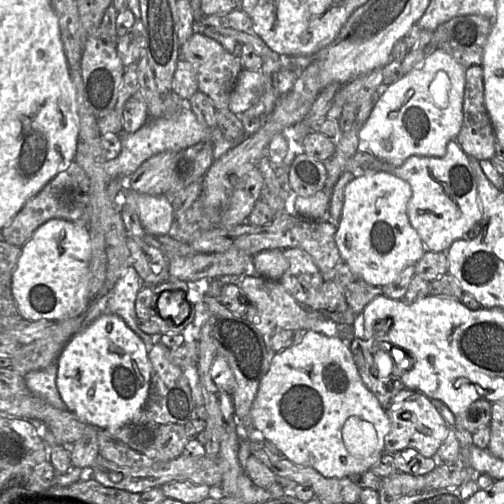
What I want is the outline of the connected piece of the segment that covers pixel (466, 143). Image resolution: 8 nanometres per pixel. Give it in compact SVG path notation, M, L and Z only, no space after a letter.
M481 65L465 72L463 123L456 141L469 157L479 161L495 155L496 138L484 100L484 79Z

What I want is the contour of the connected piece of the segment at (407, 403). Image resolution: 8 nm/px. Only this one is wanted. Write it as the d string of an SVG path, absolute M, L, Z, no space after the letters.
M416 392L411 398L394 404L387 410L391 422L391 430L385 437L385 452L394 454L406 448L413 448L424 457L436 455L437 450L446 438L449 427L439 411L424 394Z

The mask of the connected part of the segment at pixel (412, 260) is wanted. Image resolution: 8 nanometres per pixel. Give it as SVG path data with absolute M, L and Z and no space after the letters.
M387 172L357 176L345 188L335 242L341 260L368 284L382 287L394 282L405 267L415 265L427 251L408 218L411 196L409 183Z

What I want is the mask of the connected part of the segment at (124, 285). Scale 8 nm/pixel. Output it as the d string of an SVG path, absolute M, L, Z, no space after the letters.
M130 265L115 285L88 310L88 314L81 323L81 329L78 332L102 315L115 314L120 316L142 339L147 351L152 350L157 337L160 335L150 335L143 332L138 327L138 317L135 310L136 296L142 285L143 282L138 272Z

